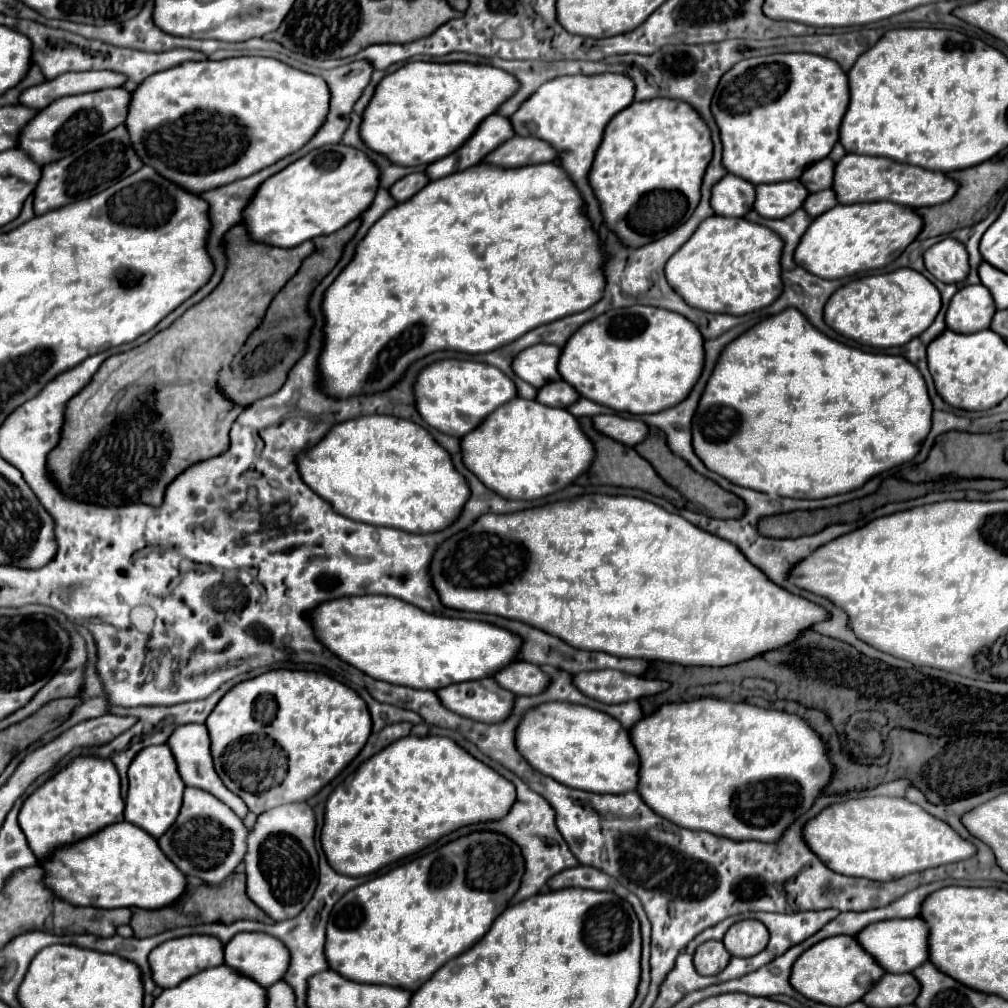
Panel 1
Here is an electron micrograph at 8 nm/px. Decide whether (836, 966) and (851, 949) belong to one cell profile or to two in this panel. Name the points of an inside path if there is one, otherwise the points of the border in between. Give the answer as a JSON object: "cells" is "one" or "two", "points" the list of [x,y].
{"cells":"one","points":[[839,959]]}

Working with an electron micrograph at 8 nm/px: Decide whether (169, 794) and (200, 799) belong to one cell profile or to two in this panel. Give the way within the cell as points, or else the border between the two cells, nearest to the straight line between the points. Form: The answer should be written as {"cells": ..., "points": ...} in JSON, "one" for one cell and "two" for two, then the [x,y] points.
{"cells":"two","points":[[157,839],[161,838],[162,834],[165,834],[166,830],[169,830],[170,826],[174,825],[183,804],[184,790],[187,787]]}

